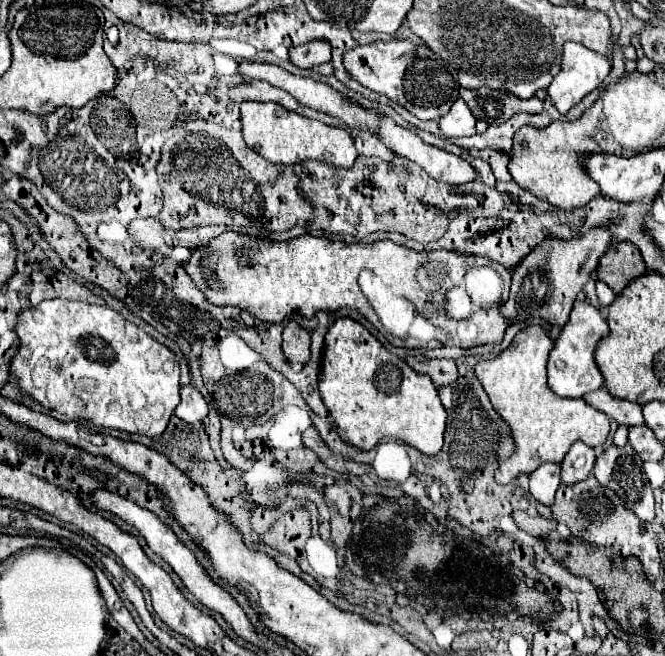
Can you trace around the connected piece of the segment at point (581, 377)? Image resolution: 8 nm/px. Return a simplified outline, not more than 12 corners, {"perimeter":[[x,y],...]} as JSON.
{"perimeter":[[573,305],[547,363],[549,387],[577,399],[605,385],[595,363],[607,321]]}

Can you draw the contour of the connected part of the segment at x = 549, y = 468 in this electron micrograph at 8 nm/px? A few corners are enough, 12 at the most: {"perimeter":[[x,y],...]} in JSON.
{"perimeter":[[557,463],[531,473],[529,491],[539,503],[553,505],[561,485]]}

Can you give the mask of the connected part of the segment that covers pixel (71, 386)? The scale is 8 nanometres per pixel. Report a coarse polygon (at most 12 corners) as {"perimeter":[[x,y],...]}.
{"perimeter":[[111,307],[21,313],[11,373],[43,407],[157,437],[177,355]]}

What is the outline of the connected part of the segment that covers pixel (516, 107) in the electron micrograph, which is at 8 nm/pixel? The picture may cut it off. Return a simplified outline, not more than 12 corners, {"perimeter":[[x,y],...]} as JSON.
{"perimeter":[[461,89],[473,115],[501,125],[517,113],[541,113],[537,97]]}

